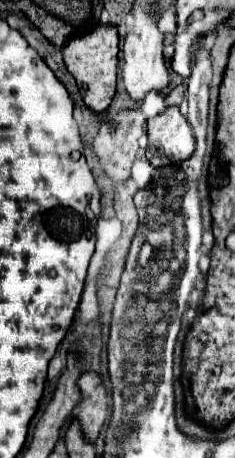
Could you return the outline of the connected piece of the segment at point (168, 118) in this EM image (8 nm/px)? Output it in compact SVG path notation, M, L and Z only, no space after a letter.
M170 106L148 120L148 140L146 158L152 166L168 166L186 160L196 148L192 126L178 106Z

